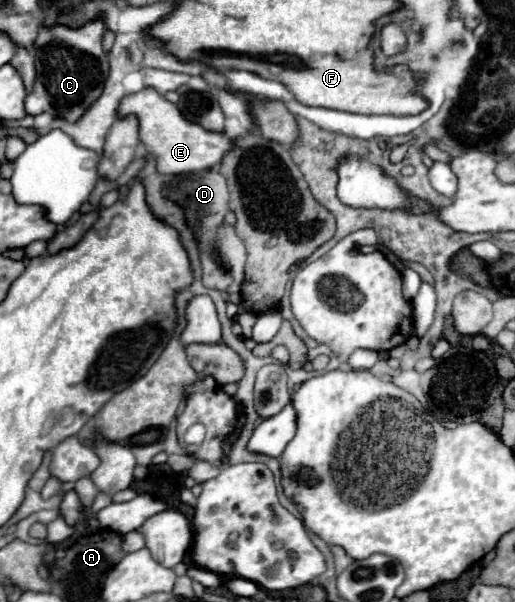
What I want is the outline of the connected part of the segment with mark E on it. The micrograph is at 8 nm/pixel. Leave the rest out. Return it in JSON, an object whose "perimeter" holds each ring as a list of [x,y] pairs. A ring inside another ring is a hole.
{"perimeter":[[[144,89],[140,93],[128,95],[122,99],[118,115],[130,115],[134,113],[140,121],[140,141],[144,143],[146,151],[152,153],[158,159],[158,171],[160,173],[200,173],[208,171],[222,163],[222,157],[234,149],[234,139],[226,133],[210,133],[208,129],[202,129],[202,125],[194,125],[192,121],[186,121],[180,113],[180,109],[166,101],[160,93],[154,89]]]}

